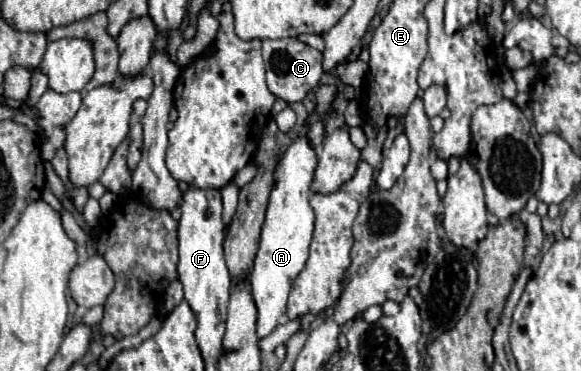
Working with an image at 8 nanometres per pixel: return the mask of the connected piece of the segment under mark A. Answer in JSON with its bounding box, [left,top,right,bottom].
[249,135,317,337]

